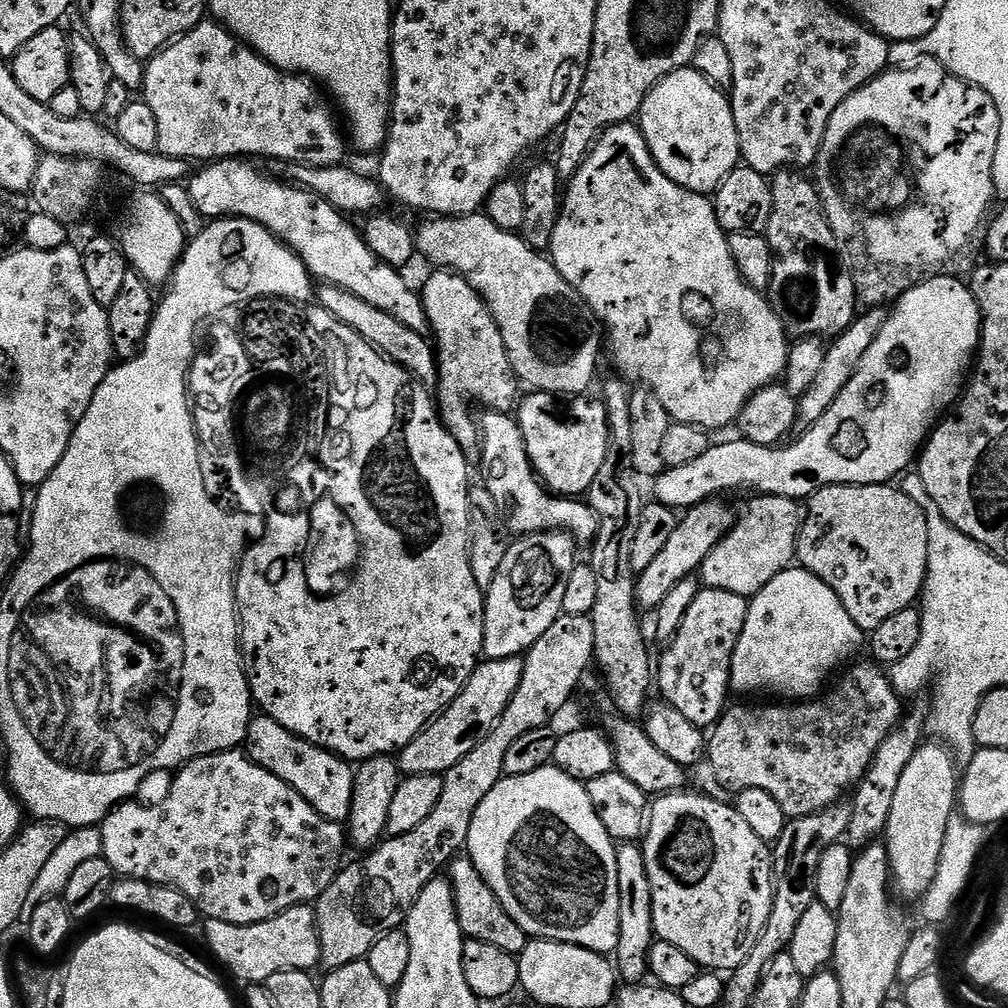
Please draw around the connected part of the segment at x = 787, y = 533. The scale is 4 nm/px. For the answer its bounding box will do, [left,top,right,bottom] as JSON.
[699,495,802,598]

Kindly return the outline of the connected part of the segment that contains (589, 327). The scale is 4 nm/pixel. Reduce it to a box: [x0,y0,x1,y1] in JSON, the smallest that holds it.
[414,214,602,398]

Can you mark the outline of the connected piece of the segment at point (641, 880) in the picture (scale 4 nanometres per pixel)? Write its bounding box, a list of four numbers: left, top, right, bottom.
[614,842,654,982]

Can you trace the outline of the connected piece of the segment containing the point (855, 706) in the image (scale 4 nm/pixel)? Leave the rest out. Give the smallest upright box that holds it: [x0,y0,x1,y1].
[706,663,902,818]

